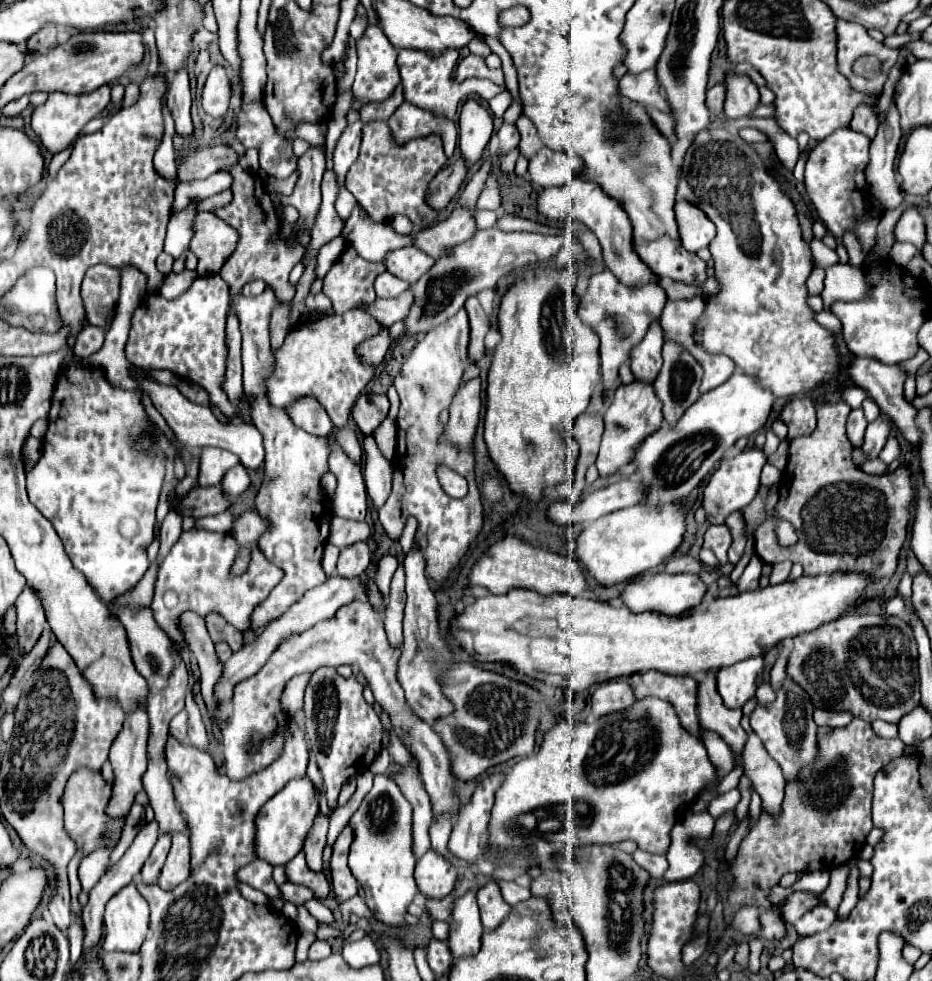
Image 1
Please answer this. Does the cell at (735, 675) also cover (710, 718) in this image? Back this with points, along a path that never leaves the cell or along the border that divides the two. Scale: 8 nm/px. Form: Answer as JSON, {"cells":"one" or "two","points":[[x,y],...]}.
{"cells":"two","points":[[717,671],[717,689],[719,695],[723,698],[724,704],[727,707],[730,707],[731,709],[742,710]]}

